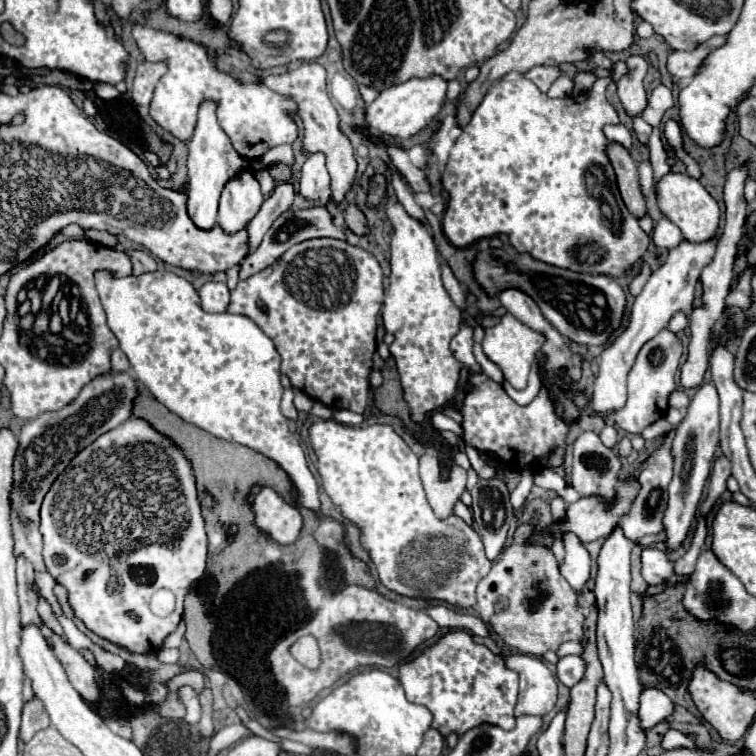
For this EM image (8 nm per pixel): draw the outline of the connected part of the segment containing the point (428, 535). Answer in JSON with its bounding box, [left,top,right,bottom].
[308,419,492,609]

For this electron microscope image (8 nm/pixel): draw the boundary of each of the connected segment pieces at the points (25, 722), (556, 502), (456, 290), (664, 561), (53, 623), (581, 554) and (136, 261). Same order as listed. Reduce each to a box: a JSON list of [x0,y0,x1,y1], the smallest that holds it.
[[20,697,50,743],[550,497,566,523],[442,263,466,311],[642,547,688,585],[38,597,62,635],[560,533,590,593],[130,251,158,275]]

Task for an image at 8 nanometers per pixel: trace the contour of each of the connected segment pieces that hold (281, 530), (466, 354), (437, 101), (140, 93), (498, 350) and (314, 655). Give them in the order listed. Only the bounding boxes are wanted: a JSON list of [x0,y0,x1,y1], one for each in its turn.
[[252,487,302,545],[450,325,482,377],[366,75,448,139],[132,63,166,105],[482,313,544,389],[292,635,320,669]]

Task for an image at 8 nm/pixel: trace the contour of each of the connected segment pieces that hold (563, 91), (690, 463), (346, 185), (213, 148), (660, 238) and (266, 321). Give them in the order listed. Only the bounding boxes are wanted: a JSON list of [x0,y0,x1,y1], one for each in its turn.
[[548,75,574,97],[664,381,718,551],[260,63,356,203],[188,101,294,229],[652,215,682,249],[228,239,384,413]]

